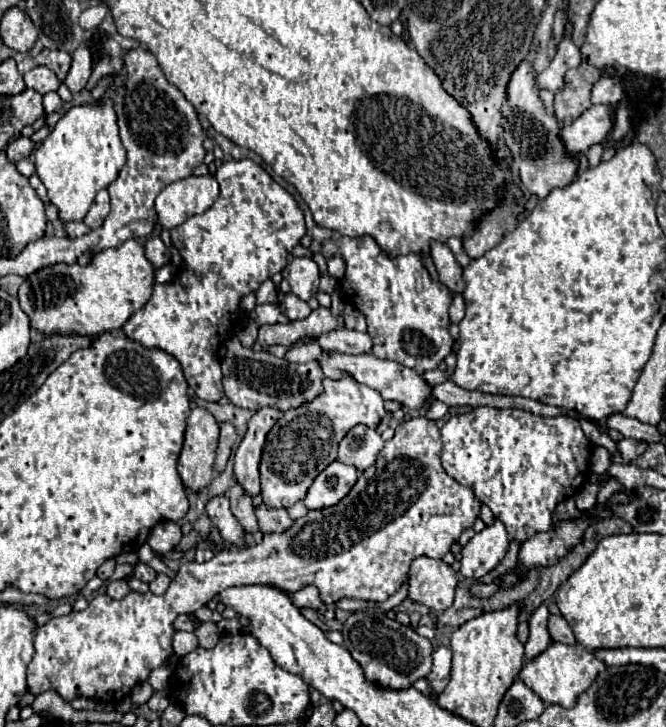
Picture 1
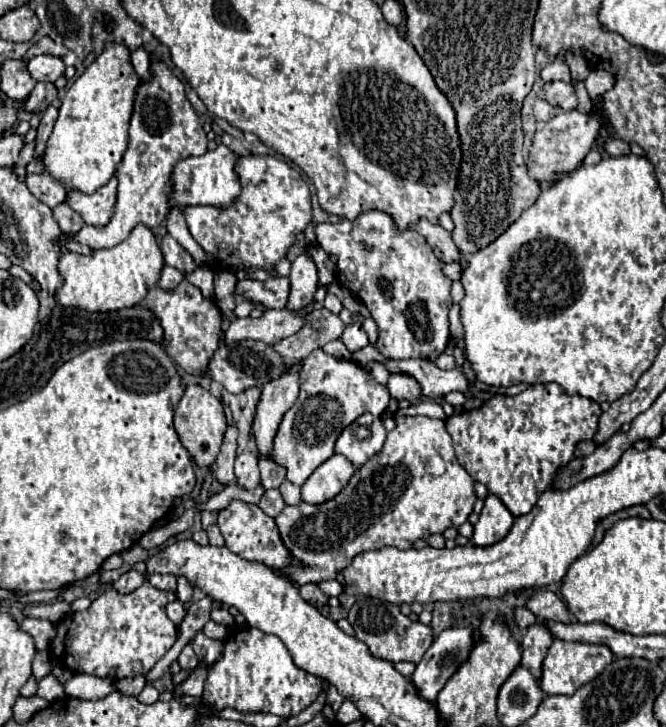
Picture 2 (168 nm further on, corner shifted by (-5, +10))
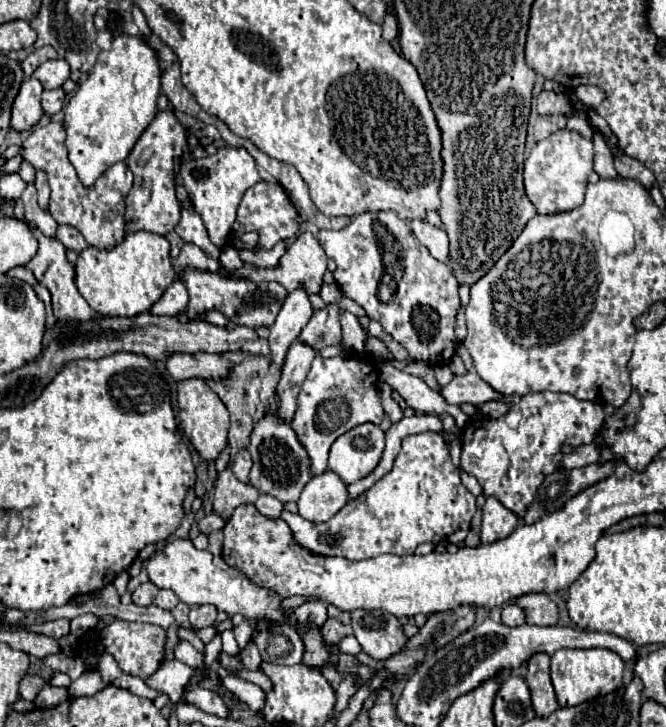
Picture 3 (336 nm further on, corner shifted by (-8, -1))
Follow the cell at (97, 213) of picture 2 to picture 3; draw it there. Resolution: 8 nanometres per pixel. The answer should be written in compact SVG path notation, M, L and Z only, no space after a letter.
M50 122L44 128L36 128L28 140L22 144L20 154L32 166L44 168L48 172L50 184L50 204L48 210L58 224L70 224L82 232L86 242L98 250L114 248L124 236L124 198L130 190L132 176L124 162L114 164L106 174L94 184L94 188L84 188L74 172L74 166L68 162L64 146L64 128L58 122Z

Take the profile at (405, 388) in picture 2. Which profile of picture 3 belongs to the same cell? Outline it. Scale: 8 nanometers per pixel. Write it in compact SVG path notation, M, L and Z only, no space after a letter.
M388 362L380 364L378 378L386 382L394 392L398 392L404 398L404 402L418 414L452 414L458 428L462 428L468 422L468 416L460 410L460 406L446 404L446 400L442 400L442 396L436 390L428 388L420 378L402 372L390 366Z

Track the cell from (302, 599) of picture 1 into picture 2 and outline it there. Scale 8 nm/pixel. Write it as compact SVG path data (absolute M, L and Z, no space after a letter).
M307 583L307 585L301 585L299 587L299 593L301 593L301 597L307 601L307 603L311 603L311 605L315 605L315 607L323 607L325 603L327 603L327 595L323 595L321 591L319 591L319 587L315 585L315 583Z

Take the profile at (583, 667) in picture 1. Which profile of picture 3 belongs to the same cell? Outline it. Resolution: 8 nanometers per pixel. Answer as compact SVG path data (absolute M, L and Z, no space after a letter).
M588 648L588 650L558 650L552 656L552 684L556 692L558 704L564 706L576 706L580 702L592 700L596 696L602 696L606 692L612 692L614 688L622 686L622 674L624 674L624 662L622 658L606 648Z

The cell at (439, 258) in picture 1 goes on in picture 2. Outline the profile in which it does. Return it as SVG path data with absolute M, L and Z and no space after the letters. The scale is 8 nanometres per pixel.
M419 219L415 223L415 231L421 233L427 243L433 247L435 255L445 261L445 263L453 263L453 261L459 261L459 249L455 247L453 239L451 239L451 233L447 233L441 225L433 225L429 223L427 219Z

